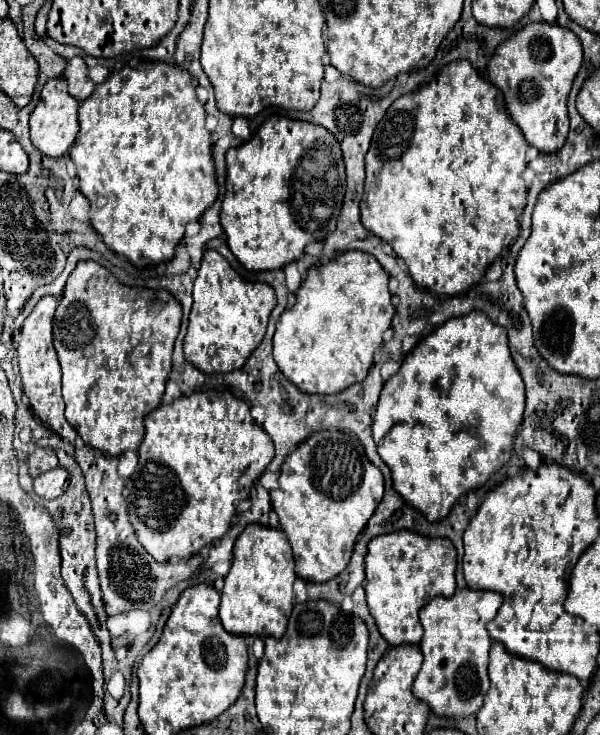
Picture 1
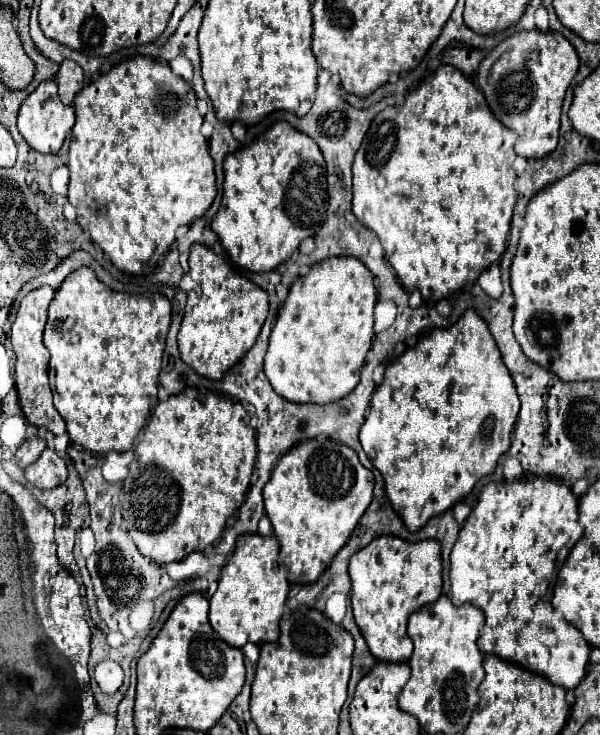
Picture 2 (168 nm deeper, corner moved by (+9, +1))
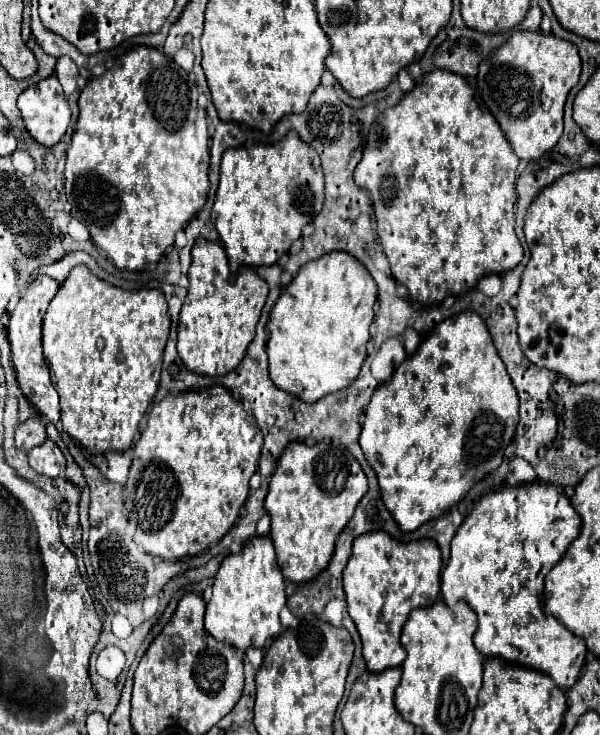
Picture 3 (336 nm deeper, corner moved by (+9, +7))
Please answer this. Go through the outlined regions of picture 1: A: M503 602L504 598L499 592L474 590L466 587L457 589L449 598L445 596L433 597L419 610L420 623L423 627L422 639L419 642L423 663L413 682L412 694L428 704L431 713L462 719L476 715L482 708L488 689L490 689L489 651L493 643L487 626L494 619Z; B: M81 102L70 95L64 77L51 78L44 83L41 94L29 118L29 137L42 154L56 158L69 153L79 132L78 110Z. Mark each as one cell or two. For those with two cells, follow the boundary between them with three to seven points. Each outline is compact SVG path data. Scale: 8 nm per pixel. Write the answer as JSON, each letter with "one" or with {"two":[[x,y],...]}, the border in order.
{"A":"one","B":"one"}

